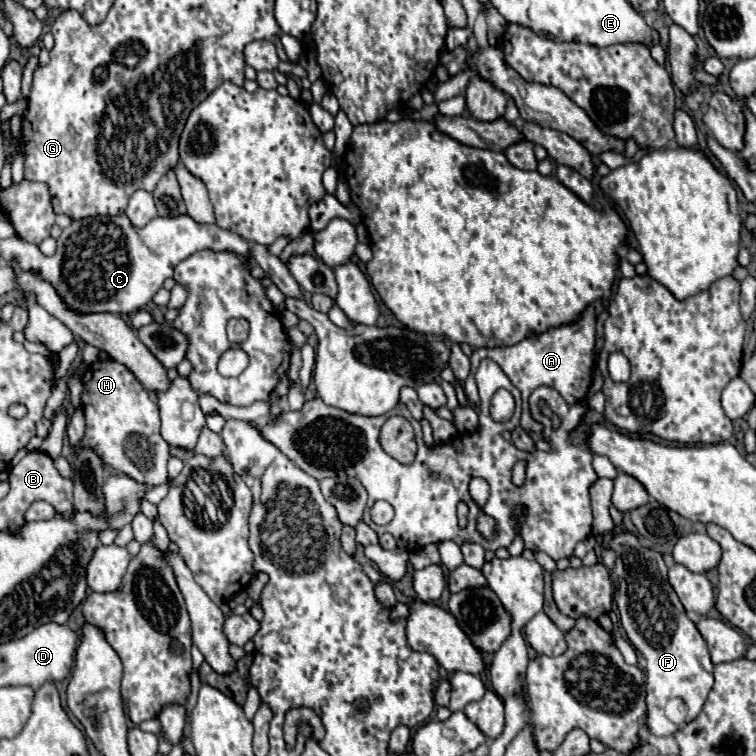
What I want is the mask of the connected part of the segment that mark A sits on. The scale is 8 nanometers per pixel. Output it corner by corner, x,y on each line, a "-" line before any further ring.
588,308
582,318
572,324
572,326
562,326
562,328
552,328
550,332
544,332
542,336
530,336
514,346
502,346
502,348
478,348
472,352
470,362
470,374
464,382
464,391
468,396
468,402
471,405
478,406
480,401
478,388
474,382
474,372
478,370
480,360
490,358
494,360
504,372
506,376
512,380
512,384
522,392
522,428
526,432
536,432
542,434
542,424
538,424
532,414
530,414
530,406
528,406
528,398
534,392
534,388
538,386
550,386
554,390
560,392
560,396
568,402
568,404
576,404
580,402
586,392
588,392
588,380
592,380
592,370
594,370
594,340
596,340
596,316
594,310

